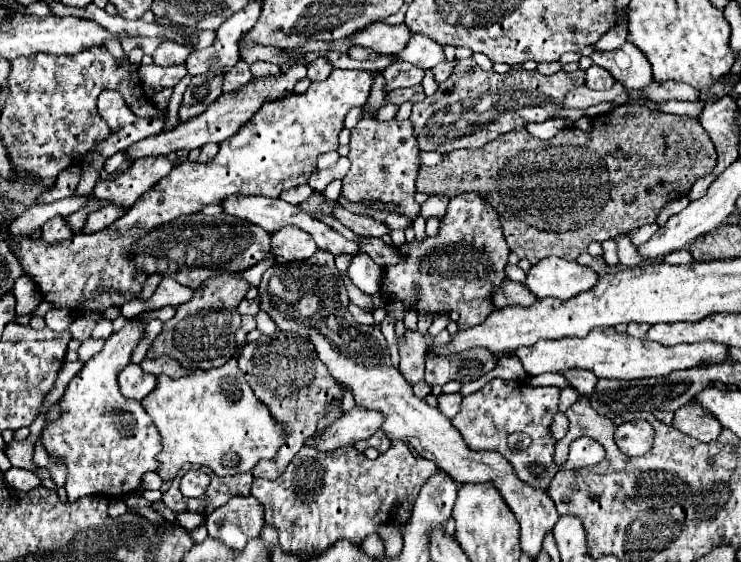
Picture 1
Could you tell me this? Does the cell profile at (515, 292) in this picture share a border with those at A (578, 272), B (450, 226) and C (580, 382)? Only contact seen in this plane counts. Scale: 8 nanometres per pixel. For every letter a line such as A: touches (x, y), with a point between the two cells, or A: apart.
A: touches (529, 290)
B: touches (494, 292)
C: apart

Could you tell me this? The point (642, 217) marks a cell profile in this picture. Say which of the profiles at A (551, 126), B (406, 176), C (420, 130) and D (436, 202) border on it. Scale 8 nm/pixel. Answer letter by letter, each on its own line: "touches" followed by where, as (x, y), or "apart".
A: touches (550, 137)
B: touches (415, 179)
C: touches (487, 142)
D: touches (440, 194)

